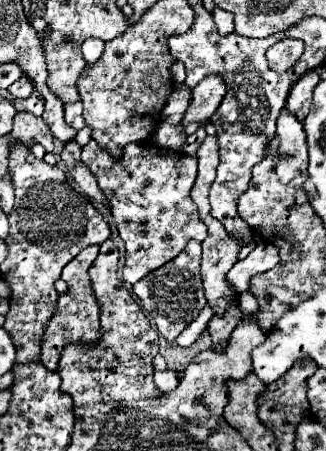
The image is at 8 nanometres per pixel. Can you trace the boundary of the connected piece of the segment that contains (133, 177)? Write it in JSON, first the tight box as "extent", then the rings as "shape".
{"extent":[82,140,208,284],"shape":[[[90,140],[82,148],[82,162],[98,178],[100,190],[104,190],[112,204],[120,238],[126,244],[126,266],[122,270],[124,282],[136,284],[152,270],[164,266],[184,250],[188,240],[204,242],[208,230],[190,198],[198,164],[194,158],[188,158],[182,152],[162,150],[160,146],[134,142],[122,148],[120,158],[114,158],[100,148],[96,140]]]}

